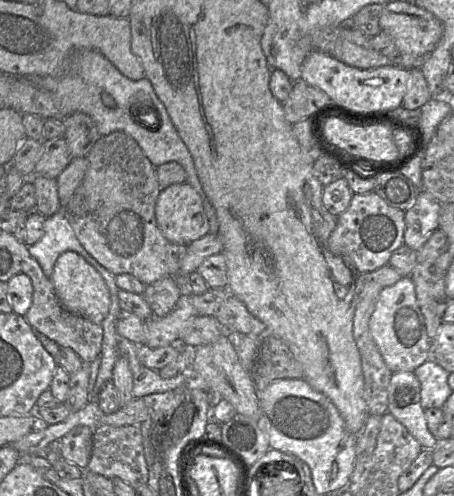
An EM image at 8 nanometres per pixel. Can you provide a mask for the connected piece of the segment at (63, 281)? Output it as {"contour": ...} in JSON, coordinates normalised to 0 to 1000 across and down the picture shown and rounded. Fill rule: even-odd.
{"contour":[[[163,506],[137,510],[119,536],[112,567],[134,617],[209,653],[222,653],[236,637],[242,593],[225,556],[181,516]]]}

